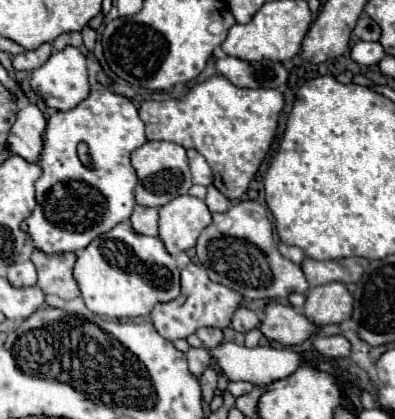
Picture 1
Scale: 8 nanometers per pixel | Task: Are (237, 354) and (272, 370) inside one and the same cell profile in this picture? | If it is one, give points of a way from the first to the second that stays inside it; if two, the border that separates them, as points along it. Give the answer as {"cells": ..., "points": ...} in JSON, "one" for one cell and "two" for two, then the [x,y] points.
{"cells":"one","points":[[259,367]]}

